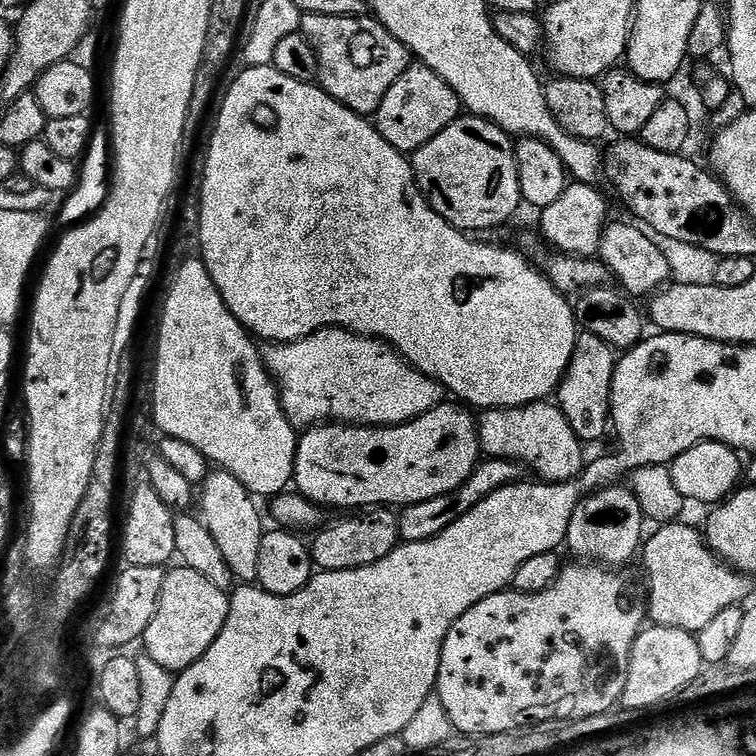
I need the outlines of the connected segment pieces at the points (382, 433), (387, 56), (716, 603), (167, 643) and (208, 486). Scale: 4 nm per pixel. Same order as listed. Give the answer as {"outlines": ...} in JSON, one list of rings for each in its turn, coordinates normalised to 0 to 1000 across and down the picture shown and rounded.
{"outlines":[[[[589,532],[542,558],[507,566],[462,563],[448,558],[417,562],[392,583],[392,610],[386,623],[390,649],[410,664],[435,673],[455,672],[450,675],[485,675],[524,667],[538,669],[595,653],[618,638],[638,607],[632,556],[623,548],[607,533]]],[[[402,21],[399,44],[419,74],[422,115],[474,153],[487,156],[496,151],[516,114],[542,89],[540,62],[496,24]]],[[[890,690],[869,697],[866,700],[868,705],[865,705],[864,709],[861,705],[861,708],[851,716],[849,741],[852,735],[852,757],[857,761],[857,767],[854,766],[854,810],[862,825],[874,825],[876,828],[886,828],[888,831],[901,831],[902,833],[919,839],[929,833],[929,828],[935,828],[935,825],[938,825],[938,823],[940,823],[955,807],[960,807],[972,799],[983,800],[985,798],[984,792],[995,783],[996,769],[985,762],[983,757],[975,757],[967,746],[954,741],[952,737],[937,724],[930,708],[927,708],[922,700],[919,704],[913,694],[905,692],[906,690]]],[[[229,750],[217,758],[206,811],[204,817],[198,817],[198,828],[188,843],[189,861],[222,889],[245,889],[253,878],[262,876],[262,870],[267,870],[267,865],[272,865],[272,860],[278,860],[283,844],[288,844],[296,827],[298,808],[298,779],[280,774],[258,754]]],[[[295,622],[276,623],[274,632],[262,646],[262,681],[265,689],[278,701],[299,749],[304,749],[308,763],[317,770],[337,769],[341,759],[341,728],[347,728],[347,712],[352,702],[349,688],[339,673],[340,663],[333,652],[310,632],[310,627]]]]}

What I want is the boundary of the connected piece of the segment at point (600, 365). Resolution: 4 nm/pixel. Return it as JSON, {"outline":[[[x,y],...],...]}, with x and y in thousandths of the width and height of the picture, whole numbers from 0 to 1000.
{"outline":[[[769,438],[762,447],[759,468],[754,474],[751,493],[741,504],[738,515],[738,537],[749,548],[759,574],[774,589],[782,590],[807,571],[807,546],[810,533],[810,501],[815,488],[816,467],[796,447],[787,442]]]}

